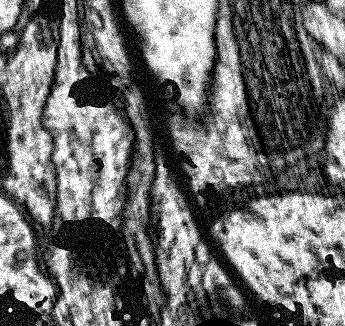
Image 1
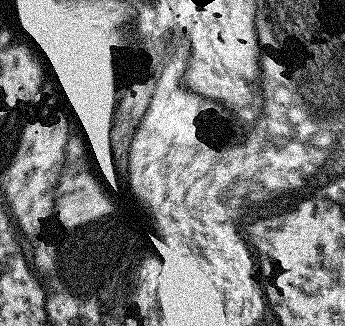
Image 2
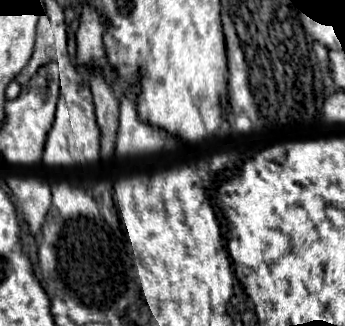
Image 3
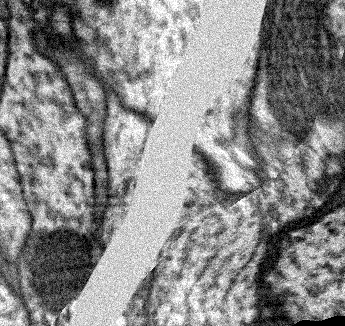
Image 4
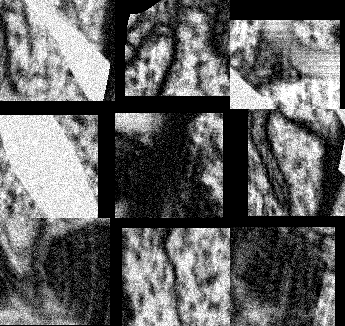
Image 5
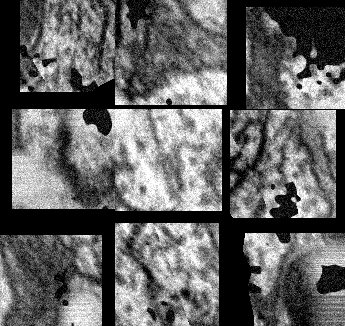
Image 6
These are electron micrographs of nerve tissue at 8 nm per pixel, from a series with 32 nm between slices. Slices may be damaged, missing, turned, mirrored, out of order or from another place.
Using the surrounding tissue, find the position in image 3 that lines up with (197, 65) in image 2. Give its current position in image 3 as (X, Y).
(157, 88)

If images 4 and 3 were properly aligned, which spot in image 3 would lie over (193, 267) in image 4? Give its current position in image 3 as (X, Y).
(155, 237)

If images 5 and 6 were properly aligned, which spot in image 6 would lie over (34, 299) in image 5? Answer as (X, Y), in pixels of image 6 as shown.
(272, 315)

